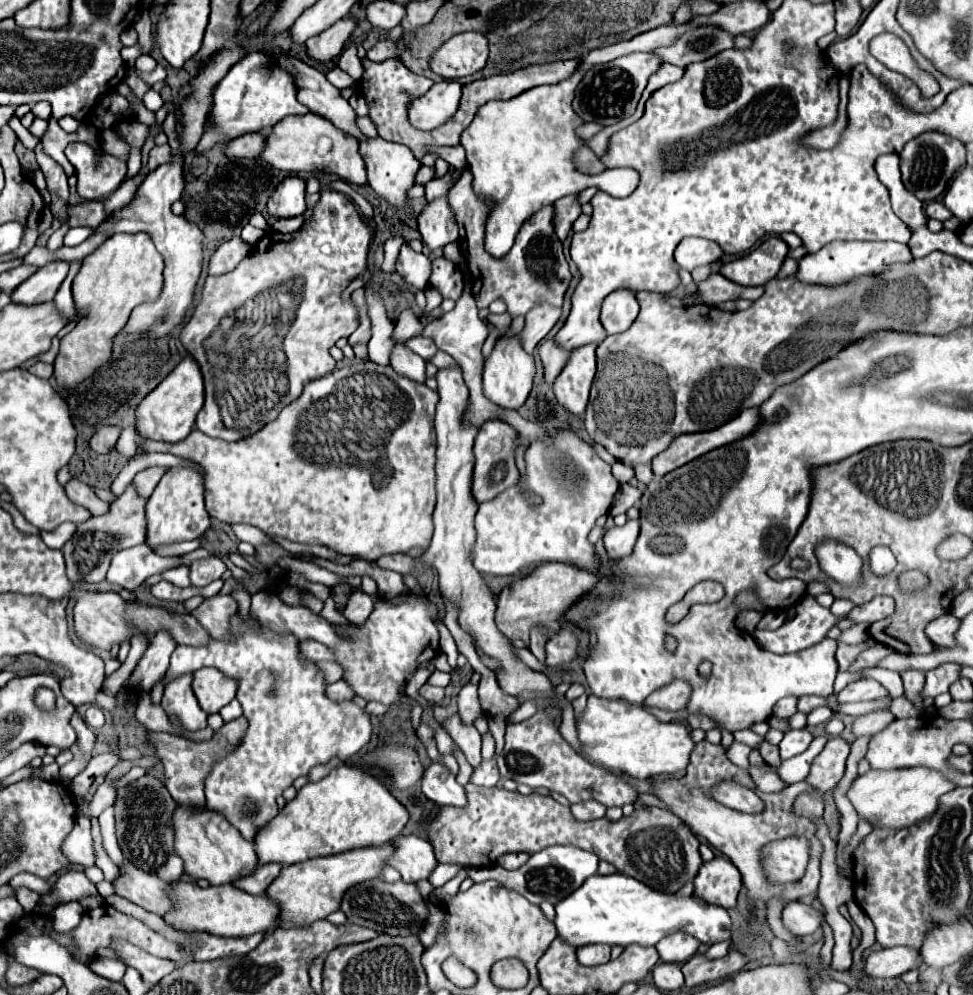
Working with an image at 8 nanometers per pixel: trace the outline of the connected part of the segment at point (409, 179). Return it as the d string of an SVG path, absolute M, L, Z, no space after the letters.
M374 137L368 141L360 141L360 155L368 169L370 187L378 195L382 195L390 205L404 209L404 205L408 201L406 191L414 185L414 175L420 169L420 161L416 161L416 157L412 157L412 151L400 143L390 143L390 141L384 141L382 137Z

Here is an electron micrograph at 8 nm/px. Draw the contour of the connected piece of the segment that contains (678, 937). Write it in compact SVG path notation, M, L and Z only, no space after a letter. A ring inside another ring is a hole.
M672 933L656 943L656 951L666 963L684 963L698 953L698 947L700 943L688 933Z

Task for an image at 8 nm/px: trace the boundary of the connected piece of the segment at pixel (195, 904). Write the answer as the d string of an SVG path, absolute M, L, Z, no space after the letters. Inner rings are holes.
M178 879L168 883L168 897L172 901L172 907L168 913L162 915L162 919L168 927L180 931L202 931L202 933L228 935L228 937L246 937L256 931L266 933L278 927L276 903L268 901L264 895L252 897L232 885L220 885L220 887L210 885L202 889L196 883L186 883Z

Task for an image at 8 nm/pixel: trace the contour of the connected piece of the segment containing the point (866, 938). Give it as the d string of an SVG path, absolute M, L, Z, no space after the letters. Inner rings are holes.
M854 900L847 902L846 906L852 920L858 925L862 932L861 943L852 953L853 963L859 964L860 961L863 961L863 949L872 946L876 941L875 928L874 925L872 925L872 921L870 921L869 917L858 907L858 904Z

